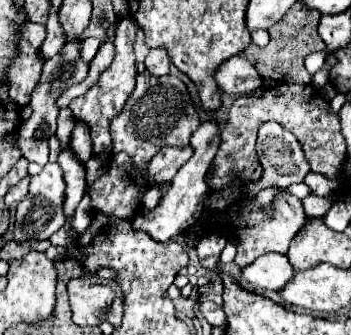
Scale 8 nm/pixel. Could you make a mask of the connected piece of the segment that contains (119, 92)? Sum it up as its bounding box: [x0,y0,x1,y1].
[68,16,137,154]

